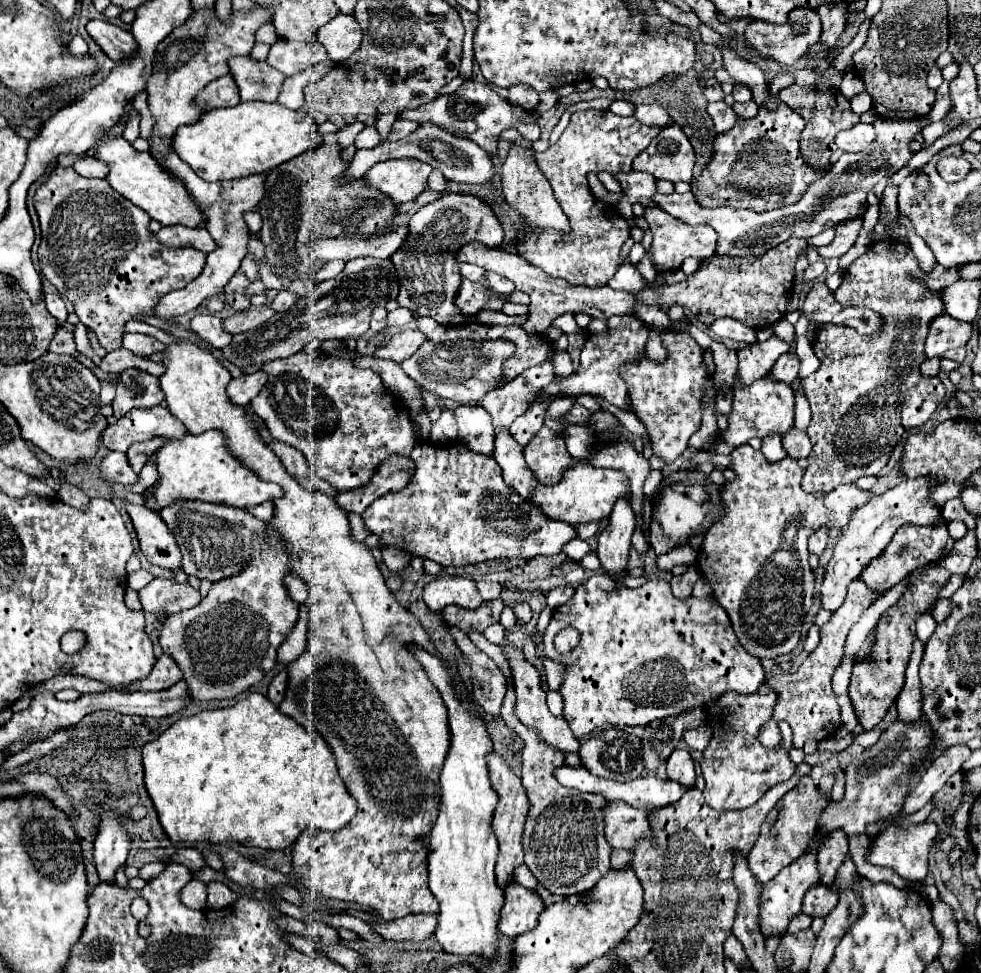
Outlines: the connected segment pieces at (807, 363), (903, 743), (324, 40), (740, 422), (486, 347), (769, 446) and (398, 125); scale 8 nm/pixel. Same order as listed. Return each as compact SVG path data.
M800 311L800 319L794 325L794 329L796 329L795 353L800 359L799 377L802 379L813 374L820 366L820 361L814 354L811 343L807 339L806 327L808 327L808 319L804 319L804 313Z
M894 721L880 737L880 741L866 749L862 755L858 755L848 767L846 767L846 793L840 803L830 801L830 805L824 809L820 819L820 833L828 833L834 829L844 829L846 835L850 835L849 843L857 844L856 853L852 855L858 874L866 877L872 883L885 882L899 889L909 887L910 883L900 877L892 869L868 864L865 856L868 853L870 840L862 835L868 823L880 821L884 817L898 817L902 815L902 803L906 799L906 787L896 785L898 775L910 771L918 761L922 761L928 755L932 737L930 737L930 725L924 721L916 723L902 723Z
M336 15L332 21L320 27L320 43L326 47L332 61L340 63L348 59L354 51L360 49L362 33L354 31L354 17L352 15Z
M770 375L756 379L752 385L742 385L740 377L734 377L734 401L728 413L728 427L720 431L720 439L730 447L740 447L752 437L766 437L768 433L786 433L794 425L794 391L788 383L780 383Z
M442 341L442 343L422 343L418 351L402 361L404 373L414 379L424 389L430 389L438 397L454 399L460 403L478 403L488 391L504 385L504 359L512 355L512 343L504 341L484 341L484 343L466 343L466 341Z
M768 435L768 439L762 439L762 453L770 463L782 461L788 455L782 447L782 437L784 435Z
M396 119L396 123L392 125L392 131L388 133L388 141L396 141L396 139L404 139L410 133L414 133L418 129L418 125L414 121L406 121L406 119Z

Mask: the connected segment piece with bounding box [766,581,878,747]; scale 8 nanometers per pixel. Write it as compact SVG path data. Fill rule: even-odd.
M852 581L848 587L846 601L832 613L832 619L822 625L818 647L804 659L796 673L784 672L768 677L768 685L776 691L778 701L774 707L774 721L786 721L794 733L794 747L804 747L808 739L824 741L832 737L840 729L840 707L836 703L836 695L832 691L832 673L840 665L844 655L844 641L850 627L860 619L862 611L868 609L876 601L876 593L870 591L862 581Z

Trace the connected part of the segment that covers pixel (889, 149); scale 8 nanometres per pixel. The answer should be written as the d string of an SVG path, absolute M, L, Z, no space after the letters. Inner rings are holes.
M878 119L874 123L874 129L880 131L878 145L872 145L860 153L844 153L830 169L830 173L812 183L808 191L802 195L802 199L794 205L786 205L780 209L756 213L746 209L734 209L734 207L716 207L706 209L696 203L696 197L692 193L686 195L654 195L654 201L674 215L676 219L682 219L688 225L710 225L718 233L718 253L732 255L732 257L748 257L748 255L764 255L770 247L776 247L778 243L790 239L790 237L814 237L836 223L860 215L860 205L866 201L868 191L890 173L896 173L902 169L912 153L908 151L908 143L914 139L914 135L920 129L910 129L910 121L898 121L898 119Z

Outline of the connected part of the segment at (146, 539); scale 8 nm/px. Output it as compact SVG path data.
M122 499L122 505L134 523L140 549L146 555L146 559L154 565L160 565L172 571L180 569L180 551L166 523L160 519L160 515L128 499Z

